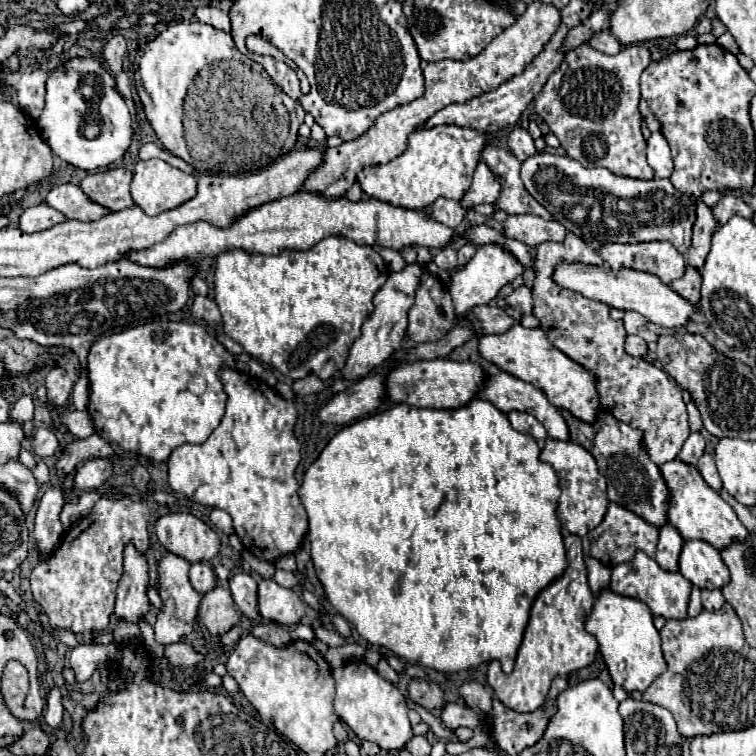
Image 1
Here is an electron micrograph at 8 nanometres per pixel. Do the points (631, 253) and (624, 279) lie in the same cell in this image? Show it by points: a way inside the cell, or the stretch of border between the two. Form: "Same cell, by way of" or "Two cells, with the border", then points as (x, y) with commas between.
Two cells, with the border (604, 263), (607, 263), (611, 270), (619, 271), (621, 268), (630, 268), (640, 270), (641, 272), (648, 272), (658, 276), (665, 284), (671, 285)

